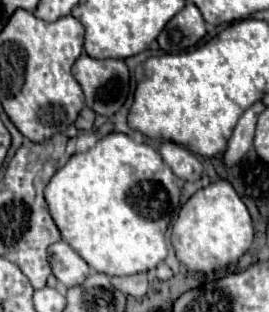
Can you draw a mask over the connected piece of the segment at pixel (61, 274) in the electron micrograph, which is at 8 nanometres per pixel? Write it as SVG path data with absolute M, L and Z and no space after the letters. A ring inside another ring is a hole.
M62 239L56 241L56 243L52 243L48 247L48 261L50 261L54 277L64 287L82 285L82 281L90 273L88 263L66 241L62 241Z

